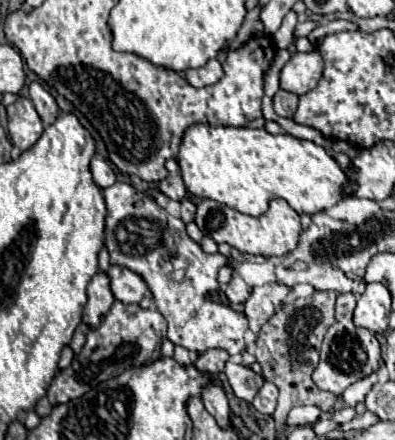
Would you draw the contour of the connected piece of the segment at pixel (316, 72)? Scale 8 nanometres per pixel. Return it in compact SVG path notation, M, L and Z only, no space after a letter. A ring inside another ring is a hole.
M319 50L295 54L281 70L281 88L297 96L313 90L323 74L323 58Z

